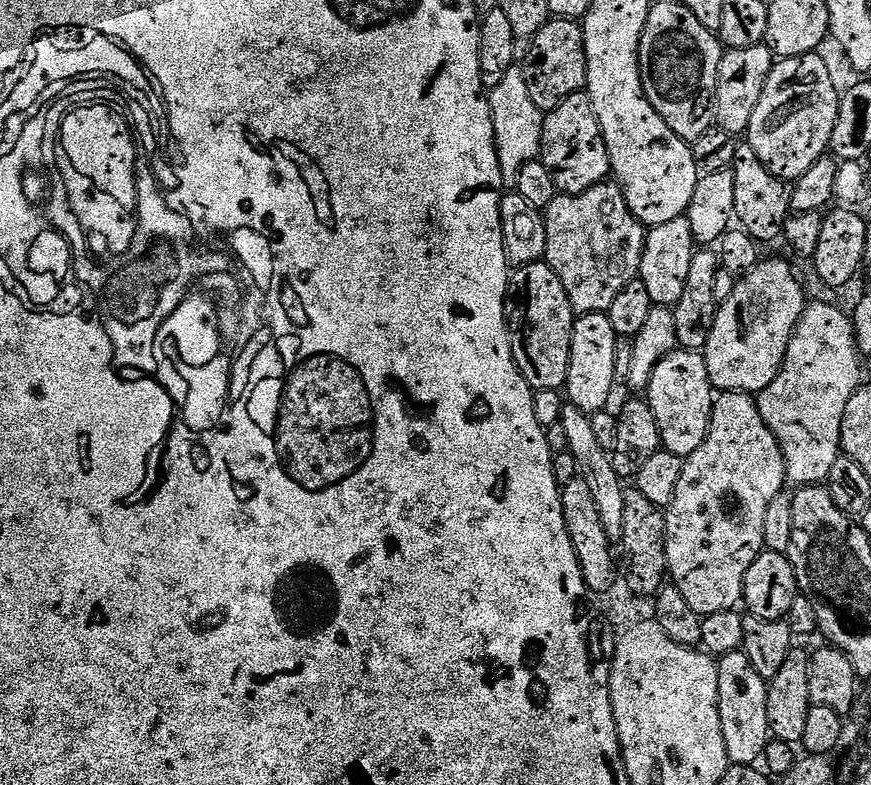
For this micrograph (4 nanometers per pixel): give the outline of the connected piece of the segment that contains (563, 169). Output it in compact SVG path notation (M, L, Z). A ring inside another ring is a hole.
M569 98L545 115L540 143L539 159L550 170L557 193L569 196L591 193L595 184L609 179L612 166L596 112L587 99L580 99Z

